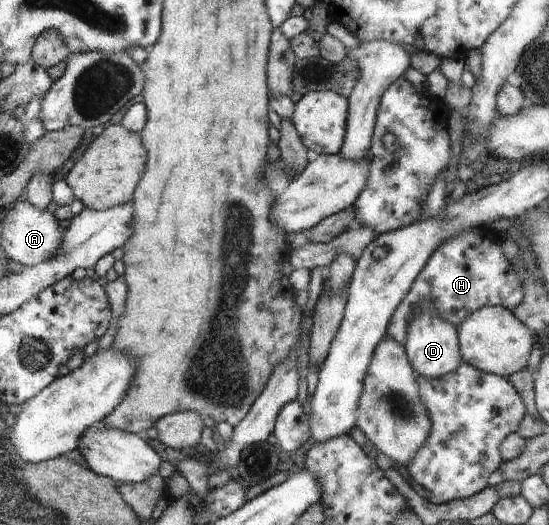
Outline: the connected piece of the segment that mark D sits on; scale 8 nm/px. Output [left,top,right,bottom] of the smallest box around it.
[404,306,462,380]

